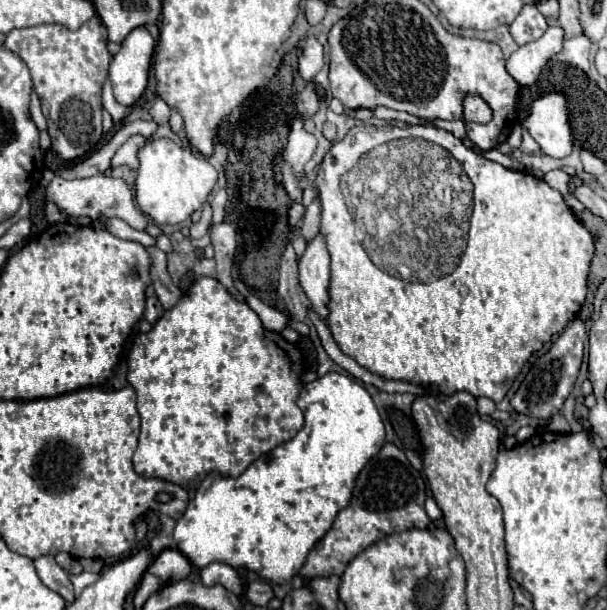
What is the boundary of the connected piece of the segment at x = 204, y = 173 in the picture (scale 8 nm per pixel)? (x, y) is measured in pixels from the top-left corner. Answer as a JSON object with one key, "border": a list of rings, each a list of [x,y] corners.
{"border":[[[157,139],[153,143],[145,143],[139,151],[139,171],[135,183],[137,205],[145,215],[159,225],[181,225],[203,207],[217,185],[217,171],[195,151],[181,149],[169,139]]]}

